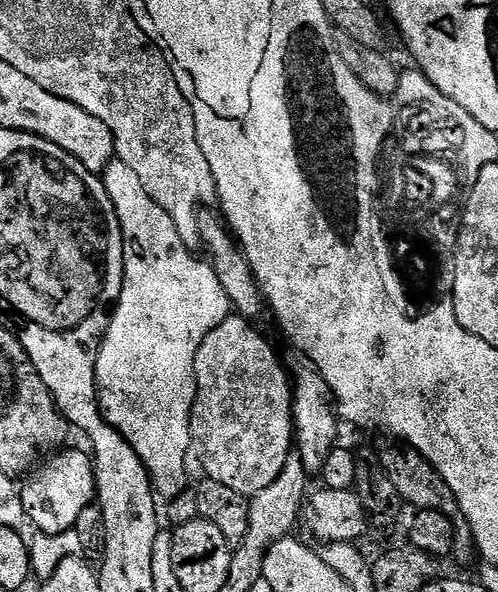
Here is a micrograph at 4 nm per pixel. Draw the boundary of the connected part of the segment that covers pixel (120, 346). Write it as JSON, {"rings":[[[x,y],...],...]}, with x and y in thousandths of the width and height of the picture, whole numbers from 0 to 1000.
{"rings":[[[233,267],[223,270],[221,277],[213,282],[209,302],[213,319],[217,321],[217,334],[225,334],[225,348],[233,355],[237,373],[241,375],[241,389],[245,390],[245,407],[249,409],[249,470],[245,471],[245,495],[235,514],[225,522],[213,569],[205,574],[203,588],[197,590],[197,617],[193,618],[193,632],[197,633],[197,681],[205,684],[205,699],[213,704],[215,715],[227,718],[231,726],[261,748],[265,760],[273,760],[281,780],[289,780],[289,787],[301,797],[301,809],[307,816],[311,833],[327,846],[339,848],[351,838],[376,829],[378,824],[378,818],[373,818],[373,769],[384,769],[386,764],[382,696],[390,689],[390,660],[394,659],[394,645],[390,644],[394,591],[402,591],[402,578],[410,578],[416,564],[426,557],[434,557],[434,551],[442,551],[442,544],[450,544],[456,534],[464,532],[462,505],[458,503],[458,497],[450,497],[450,483],[442,483],[442,470],[434,470],[428,444],[416,443],[412,438],[408,438],[410,441],[396,439],[390,434],[396,431],[367,416],[367,404],[361,402],[361,395],[353,394],[351,377],[345,375],[345,368],[339,368],[335,358],[317,348],[309,336],[297,331],[295,323],[283,313],[281,301],[267,292],[259,280],[249,280],[249,274],[241,274]]]}

